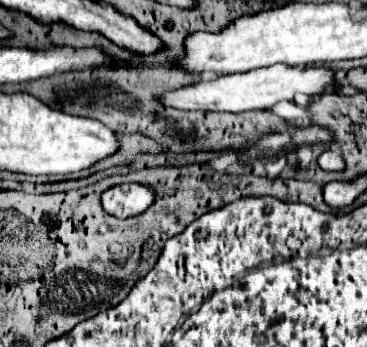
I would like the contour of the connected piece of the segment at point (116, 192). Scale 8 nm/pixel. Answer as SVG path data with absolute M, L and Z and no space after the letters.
M120 183L102 193L102 207L108 215L128 219L144 213L156 201L156 191L144 183Z

